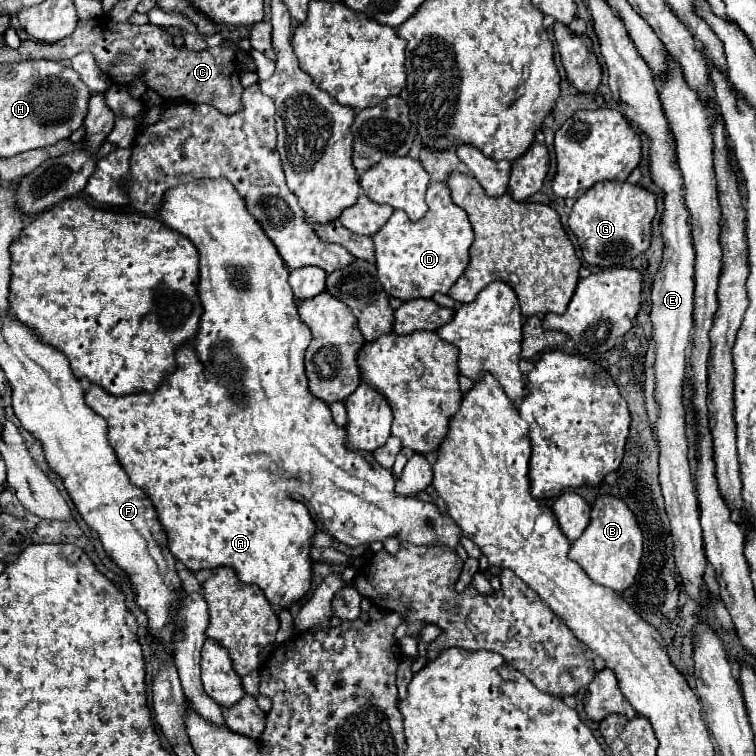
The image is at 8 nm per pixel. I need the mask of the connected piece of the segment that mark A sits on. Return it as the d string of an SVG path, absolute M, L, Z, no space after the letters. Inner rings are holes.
M200 178L200 180L194 180L190 184L180 184L176 188L170 188L164 194L164 200L162 200L156 216L172 230L182 232L200 252L198 296L200 296L204 312L200 316L198 334L190 342L182 344L176 350L176 370L172 374L164 376L164 380L160 382L156 392L134 392L128 396L114 396L96 384L90 384L84 398L86 398L86 404L96 414L100 414L102 418L108 420L108 442L114 448L116 458L118 458L120 466L126 470L130 482L134 486L142 488L146 492L146 496L152 500L156 514L158 514L158 522L162 524L164 534L168 538L168 548L170 548L172 556L178 558L186 568L190 568L194 572L202 570L202 568L218 568L222 564L230 566L236 570L236 574L240 574L242 582L260 586L264 596L272 604L276 604L278 608L288 608L292 602L300 600L310 588L312 560L310 560L308 552L310 552L310 538L316 532L316 528L320 528L322 532L328 532L332 538L336 538L338 542L342 542L350 548L360 546L360 544L370 544L370 542L384 542L390 536L396 536L400 544L410 542L416 546L456 548L460 542L460 530L456 530L456 524L452 524L452 520L446 514L442 514L438 510L438 506L432 502L424 502L420 498L410 498L410 496L398 496L394 492L396 480L392 476L392 470L378 464L372 454L348 452L344 448L344 428L336 428L332 414L330 414L330 408L324 406L324 402L320 402L318 398L314 398L308 392L306 374L304 374L304 352L310 344L310 328L298 316L296 302L294 302L294 296L292 296L292 290L288 284L288 268L286 268L284 260L280 258L278 250L268 240L268 236L262 232L262 226L258 224L258 220L248 212L246 200L236 192L236 188L226 178ZM218 344L228 346L230 356L234 354L234 358L232 358L234 362L218 362L222 358L218 354Z

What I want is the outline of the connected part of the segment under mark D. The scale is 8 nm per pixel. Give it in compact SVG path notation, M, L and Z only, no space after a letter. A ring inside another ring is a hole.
M432 182L426 192L428 216L410 222L402 210L394 210L390 220L372 236L378 280L384 290L400 300L432 298L434 292L448 294L452 284L468 266L468 248L474 240L466 212L450 198L448 186Z

